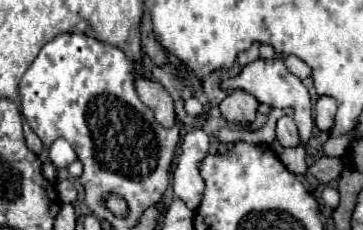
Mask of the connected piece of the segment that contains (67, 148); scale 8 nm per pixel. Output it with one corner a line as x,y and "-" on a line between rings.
56,139
48,149
48,161
58,169
64,169
76,161
76,153
66,139

